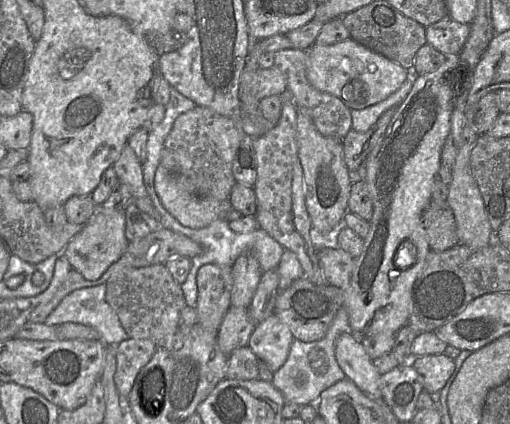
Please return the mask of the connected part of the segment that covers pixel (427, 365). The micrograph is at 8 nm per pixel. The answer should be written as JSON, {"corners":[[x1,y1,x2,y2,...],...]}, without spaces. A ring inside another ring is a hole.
{"corners":[[444,353,412,357,409,362,428,393,440,392,455,368,454,360]]}

